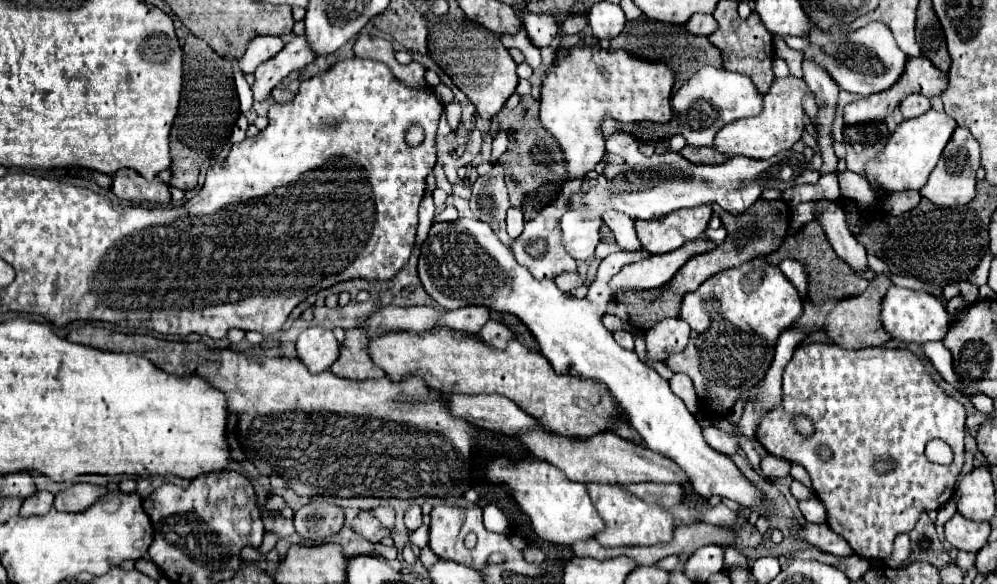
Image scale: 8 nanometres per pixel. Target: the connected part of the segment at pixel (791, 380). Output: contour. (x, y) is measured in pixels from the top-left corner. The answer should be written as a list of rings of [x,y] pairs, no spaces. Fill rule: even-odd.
[[[801,344],[801,346],[793,352],[793,358],[791,358],[791,362],[785,366],[785,372],[783,372],[783,404],[781,404],[781,408],[775,408],[773,412],[769,412],[769,416],[765,416],[765,420],[761,420],[761,428],[757,430],[757,440],[767,448],[769,454],[779,456],[779,458],[785,458],[785,460],[789,460],[789,462],[797,462],[797,464],[801,464],[801,466],[809,472],[811,482],[813,482],[813,488],[815,488],[815,496],[817,496],[817,498],[825,504],[825,508],[827,508],[827,524],[829,524],[829,528],[831,528],[833,532],[841,534],[841,536],[849,542],[849,546],[853,548],[855,554],[859,554],[859,556],[863,556],[863,558],[873,558],[873,560],[885,560],[885,556],[889,556],[889,552],[891,552],[891,546],[893,546],[895,536],[901,534],[901,532],[911,532],[913,526],[915,526],[915,522],[919,520],[919,514],[921,514],[923,510],[939,510],[945,502],[951,500],[951,496],[953,496],[953,492],[955,492],[957,476],[959,476],[959,472],[961,472],[961,468],[963,468],[963,436],[965,436],[965,408],[963,408],[955,398],[947,396],[947,394],[933,382],[933,378],[925,372],[923,362],[921,362],[913,352],[909,352],[909,350],[899,350],[899,348],[893,348],[893,350],[889,350],[889,348],[845,350],[845,348],[837,346],[837,344]],[[795,414],[805,414],[805,416],[809,416],[809,418],[813,420],[813,424],[815,424],[815,434],[813,434],[811,438],[801,438],[801,436],[793,430],[793,426],[791,426],[791,416],[795,416]],[[935,438],[939,438],[939,440],[943,440],[943,442],[947,442],[947,444],[951,446],[953,456],[955,456],[951,464],[941,466],[941,464],[933,464],[933,462],[927,460],[927,456],[925,456],[925,444],[927,444],[929,440],[935,440]],[[821,446],[825,446],[825,448],[831,450],[831,458],[823,458],[823,456],[819,454],[819,448],[821,448]],[[877,456],[893,458],[893,460],[897,462],[897,468],[895,468],[893,472],[889,472],[889,474],[879,474],[879,472],[875,472],[875,470],[871,468],[871,464],[873,464],[873,460],[875,460]],[[945,490],[949,490],[949,498],[943,496]]]

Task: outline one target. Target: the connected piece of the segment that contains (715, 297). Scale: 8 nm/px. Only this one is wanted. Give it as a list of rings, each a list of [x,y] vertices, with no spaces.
[[[765,258],[749,260],[741,268],[717,272],[709,280],[705,280],[695,292],[685,294],[679,318],[683,318],[691,326],[691,340],[683,352],[671,354],[665,360],[665,366],[671,372],[687,374],[695,384],[697,398],[715,402],[709,404],[711,410],[707,412],[717,418],[723,418],[731,412],[739,394],[749,392],[755,384],[759,384],[765,378],[765,372],[773,362],[779,334],[791,328],[801,318],[801,314],[803,314],[803,298],[799,296],[797,288],[779,270],[779,266],[769,264]]]

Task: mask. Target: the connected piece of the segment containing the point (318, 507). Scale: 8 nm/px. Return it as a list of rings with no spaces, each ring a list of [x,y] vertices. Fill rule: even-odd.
[[[311,502],[295,512],[295,530],[305,540],[323,540],[343,528],[343,510],[327,502]]]

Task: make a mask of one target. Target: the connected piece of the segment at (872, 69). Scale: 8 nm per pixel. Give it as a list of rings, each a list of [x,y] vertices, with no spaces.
[[[869,22],[867,26],[855,30],[851,36],[845,36],[845,30],[847,26],[841,24],[823,34],[813,24],[813,34],[809,34],[811,48],[803,52],[805,58],[813,58],[817,64],[821,64],[831,74],[831,78],[847,92],[871,96],[891,88],[903,76],[909,56],[895,44],[889,28],[883,22]]]

